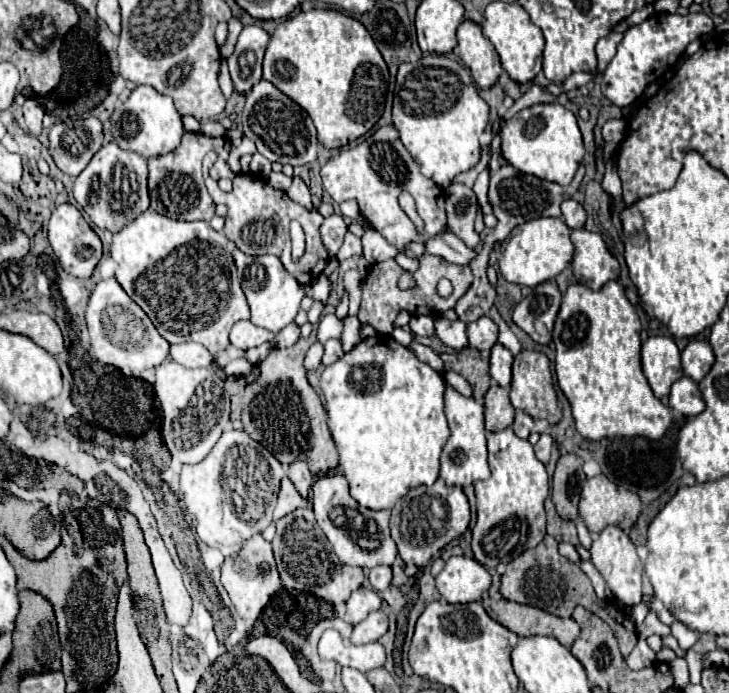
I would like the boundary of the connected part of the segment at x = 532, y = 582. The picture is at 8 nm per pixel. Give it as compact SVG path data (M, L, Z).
M545 536L539 546L525 550L519 558L515 558L507 564L507 570L501 576L501 596L511 602L527 604L533 608L543 608L549 614L555 614L561 618L569 618L573 614L573 608L577 604L581 604L583 608L591 610L593 614L597 614L601 620L605 620L611 626L615 638L619 640L619 648L621 648L623 658L629 656L629 652L637 644L635 624L629 620L629 616L617 608L607 608L607 604L601 600L597 602L591 580L587 578L587 574L579 566L575 566L573 562L569 562L567 558L563 558L557 552L557 540L553 536Z

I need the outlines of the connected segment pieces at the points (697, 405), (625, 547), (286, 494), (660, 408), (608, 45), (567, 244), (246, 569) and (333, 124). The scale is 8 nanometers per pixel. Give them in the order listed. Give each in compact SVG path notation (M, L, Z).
M683 376L679 382L671 386L669 394L669 406L681 412L683 416L697 416L705 410L705 402L699 390L699 384L693 382L691 378Z
M607 526L595 540L591 546L591 562L595 564L595 568L601 572L603 580L607 582L609 590L613 592L613 596L625 604L625 606L635 606L641 602L641 578L643 578L643 564L637 556L635 544L629 540L629 536L619 530L617 526Z
M283 478L283 480L281 480L279 500L277 500L277 508L275 508L273 518L279 520L279 518L287 516L289 512L293 512L293 510L297 510L297 508L301 508L301 506L305 506L305 504L307 504L307 502L303 502L303 498L301 498L301 494L295 490L293 482L291 482L289 478Z
M617 280L607 282L597 292L581 284L567 288L553 328L553 342L557 346L555 374L573 408L577 432L583 438L643 436L659 440L669 430L673 414L653 396L641 368L639 332L639 316Z
M611 32L609 36L601 38L597 42L597 58L599 58L599 72L605 70L605 66L609 64L609 60L615 56L615 50L617 50L617 44L621 42L621 34L619 32Z
M535 218L525 222L523 228L535 228L535 232L523 230L505 242L499 254L499 272L507 282L535 288L545 280L553 280L571 262L573 244L569 238L569 228L561 218Z
M255 534L253 538L249 538L237 556L225 560L221 570L221 582L225 590L229 592L237 614L245 620L257 620L263 608L269 604L271 596L283 588L277 566L275 566L271 544L263 540L261 534Z
M309 10L275 28L263 60L263 78L311 116L319 142L333 150L361 138L381 118L389 70L359 20L339 10Z

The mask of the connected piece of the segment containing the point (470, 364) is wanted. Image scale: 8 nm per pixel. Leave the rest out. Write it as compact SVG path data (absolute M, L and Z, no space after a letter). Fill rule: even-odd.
M465 348L455 354L441 354L441 360L445 362L445 370L455 370L471 384L473 398L481 400L485 396L491 386L489 360L483 358L479 350Z

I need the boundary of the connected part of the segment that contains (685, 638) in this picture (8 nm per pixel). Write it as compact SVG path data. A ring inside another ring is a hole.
M673 622L673 624L671 624L671 630L673 630L673 636L677 638L679 646L685 648L685 650L689 650L689 648L697 642L697 634L695 634L691 628L683 626L681 622Z

